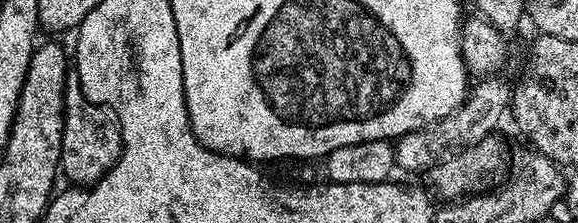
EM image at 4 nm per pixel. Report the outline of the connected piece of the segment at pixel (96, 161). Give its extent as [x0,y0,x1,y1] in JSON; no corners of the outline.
[59,73,123,185]

